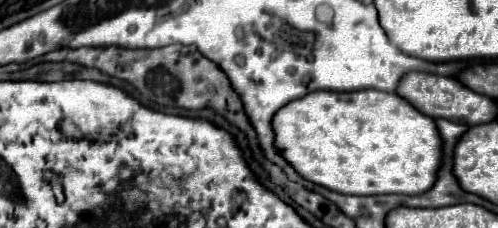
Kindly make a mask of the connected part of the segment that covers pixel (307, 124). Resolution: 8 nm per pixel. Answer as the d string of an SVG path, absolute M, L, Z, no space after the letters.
M362 89L354 93L312 91L290 101L272 117L274 147L296 169L296 173L316 185L344 195L382 195L382 193L422 193L436 181L438 171L438 129L434 119L418 113L396 93Z

